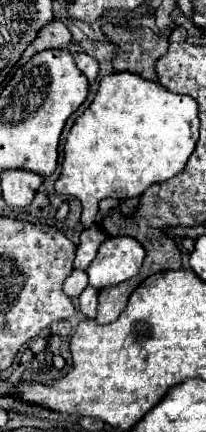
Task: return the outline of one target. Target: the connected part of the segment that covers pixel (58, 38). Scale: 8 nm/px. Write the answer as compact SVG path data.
M52 19L48 25L44 25L44 29L40 29L36 39L22 53L20 61L26 63L34 53L44 51L44 49L64 49L70 43L70 39L72 39L72 35L66 29L66 25L60 19Z

